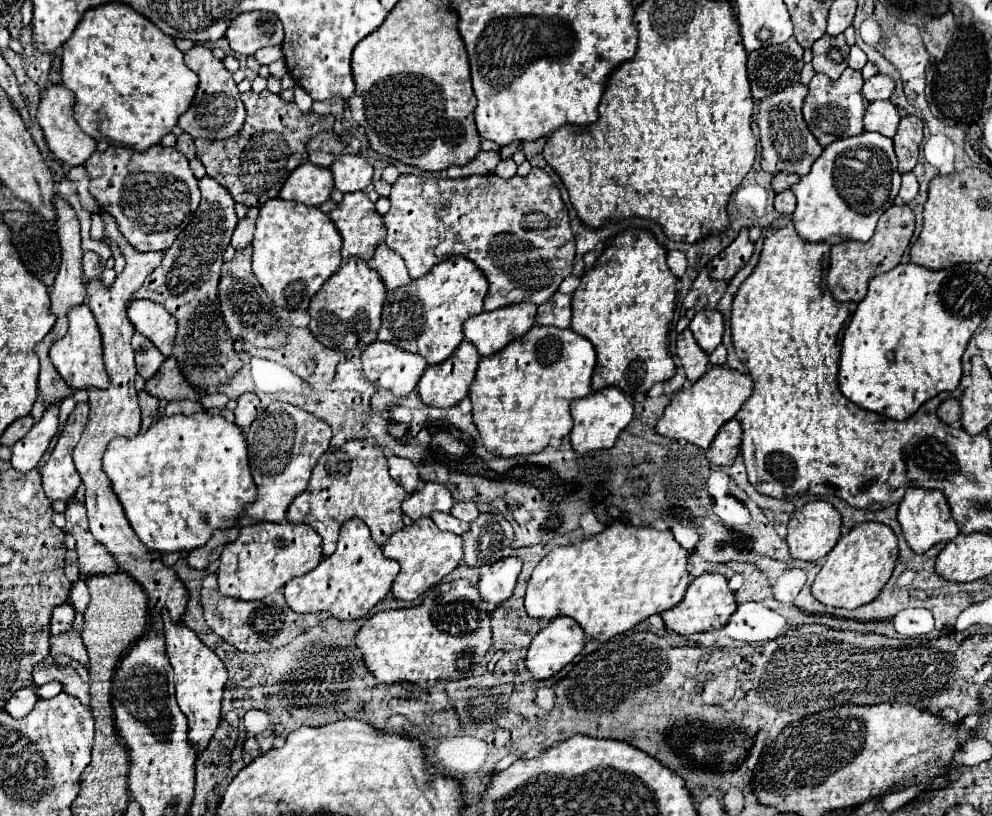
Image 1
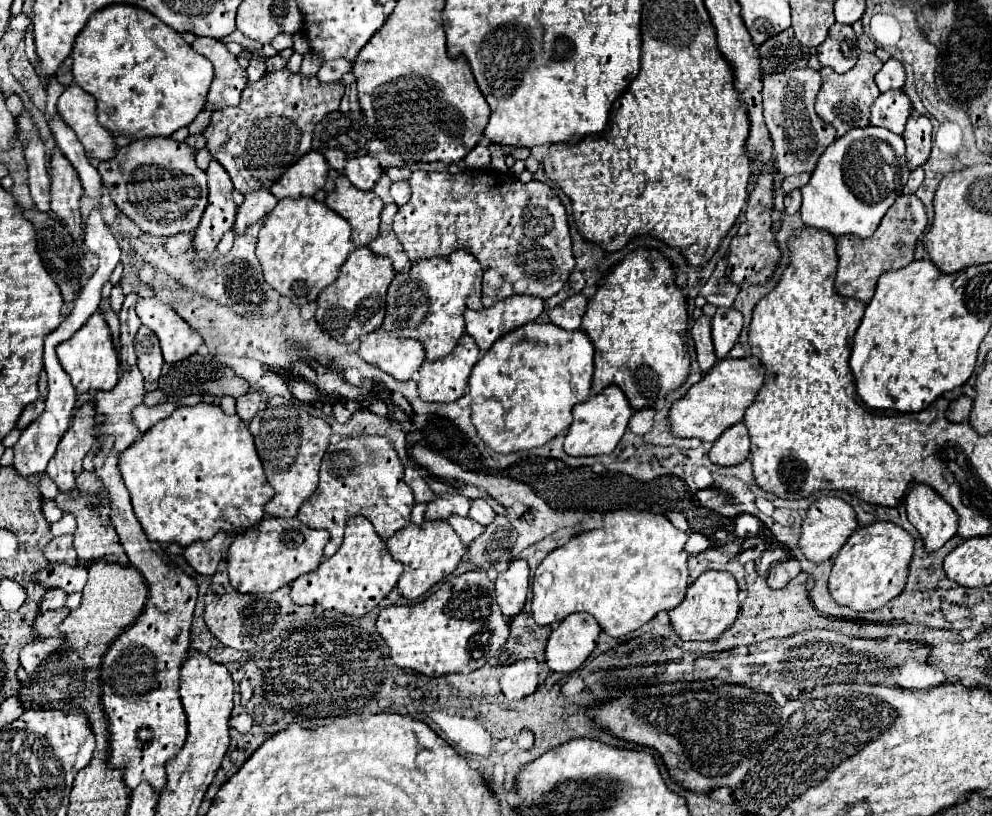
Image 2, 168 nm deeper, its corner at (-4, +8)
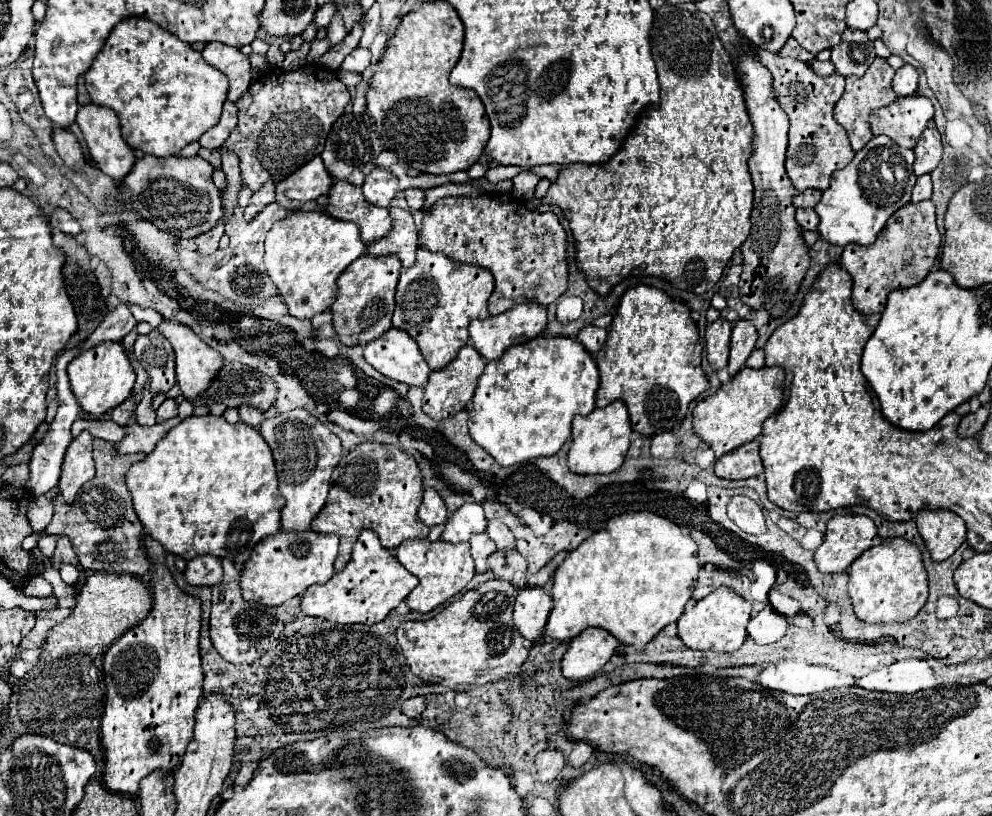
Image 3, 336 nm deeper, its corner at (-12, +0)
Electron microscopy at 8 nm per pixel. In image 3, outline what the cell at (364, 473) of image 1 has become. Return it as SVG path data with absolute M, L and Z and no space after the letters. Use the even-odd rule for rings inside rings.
M365 442L353 452L343 456L331 476L331 488L327 504L311 522L311 530L319 534L339 534L339 554L335 560L335 572L343 570L349 562L351 548L363 528L371 528L379 534L383 548L395 550L409 538L427 538L429 528L417 518L417 510L423 500L423 474L415 458L401 448Z

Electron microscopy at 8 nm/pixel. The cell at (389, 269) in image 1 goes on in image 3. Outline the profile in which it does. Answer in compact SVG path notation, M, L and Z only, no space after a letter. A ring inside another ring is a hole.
M389 208L393 228L391 232L377 242L375 246L381 248L379 254L397 254L405 268L415 264L415 250L417 250L417 226L413 216L405 208Z

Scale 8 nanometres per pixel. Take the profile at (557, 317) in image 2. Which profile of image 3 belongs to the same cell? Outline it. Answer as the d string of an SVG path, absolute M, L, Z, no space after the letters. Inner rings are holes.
M587 326L579 332L577 340L585 346L585 350L589 350L591 354L597 354L603 348L605 340L607 340L607 330L597 328L597 326Z

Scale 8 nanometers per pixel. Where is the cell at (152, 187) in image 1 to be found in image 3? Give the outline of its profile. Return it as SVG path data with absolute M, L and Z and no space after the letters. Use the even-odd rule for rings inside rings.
M145 156L135 162L133 170L129 172L129 176L125 176L123 184L125 188L131 190L133 208L145 220L157 224L161 230L171 232L179 238L193 238L197 234L203 234L207 230L205 224L207 220L211 230L223 218L221 192L213 184L213 166L199 156L193 158ZM173 200L177 200L177 204ZM163 216L167 218L163 220Z

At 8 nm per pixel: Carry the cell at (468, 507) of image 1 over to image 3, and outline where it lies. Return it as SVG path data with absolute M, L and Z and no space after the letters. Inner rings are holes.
M491 520L489 526L487 526L487 534L489 538L497 544L499 550L505 550L505 548L515 548L515 536L513 532L499 520Z

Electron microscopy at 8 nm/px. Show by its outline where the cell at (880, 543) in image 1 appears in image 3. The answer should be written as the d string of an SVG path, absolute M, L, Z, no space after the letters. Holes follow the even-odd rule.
M889 538L865 550L849 570L849 596L863 622L907 622L925 606L929 596L927 572L921 552L905 538Z

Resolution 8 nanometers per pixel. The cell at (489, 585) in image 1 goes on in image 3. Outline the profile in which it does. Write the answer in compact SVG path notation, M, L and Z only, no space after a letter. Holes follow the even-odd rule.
M523 588L517 594L513 622L523 638L527 638L529 642L539 642L543 638L543 630L551 610L553 600L543 592L543 588Z

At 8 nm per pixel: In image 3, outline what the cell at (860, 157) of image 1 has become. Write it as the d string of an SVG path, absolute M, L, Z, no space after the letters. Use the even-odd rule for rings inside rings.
M875 136L843 170L833 174L831 186L823 192L823 198L815 206L815 212L821 220L817 232L831 244L869 246L875 242L889 216L901 206L909 204L913 186L913 150L897 146L887 136ZM891 160L903 160L903 164L889 164Z

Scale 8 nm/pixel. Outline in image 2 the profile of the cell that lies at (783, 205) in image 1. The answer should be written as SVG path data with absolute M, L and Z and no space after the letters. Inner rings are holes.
M793 190L789 194L785 194L785 212L787 214L795 214L801 208L801 192Z

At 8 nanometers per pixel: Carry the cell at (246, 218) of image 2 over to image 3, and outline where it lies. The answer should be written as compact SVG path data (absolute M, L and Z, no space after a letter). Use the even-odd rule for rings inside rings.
M269 180L269 184L265 184L265 188L257 190L257 192L251 196L251 202L249 202L247 208L245 208L245 218L251 220L261 208L265 208L265 206L271 204L271 202L275 202L275 186L273 186L273 182Z

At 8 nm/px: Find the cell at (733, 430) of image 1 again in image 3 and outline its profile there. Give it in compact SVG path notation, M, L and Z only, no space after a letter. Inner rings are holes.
M759 440L743 444L741 448L721 456L715 462L715 474L727 480L743 480L753 478L763 472L761 456L759 456Z

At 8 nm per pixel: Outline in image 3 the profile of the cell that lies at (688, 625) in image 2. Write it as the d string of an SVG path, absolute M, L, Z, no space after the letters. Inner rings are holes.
M717 588L693 608L687 608L677 620L679 638L691 650L717 650L717 652L735 652L747 640L747 622L751 618L751 602L741 598L729 588Z

